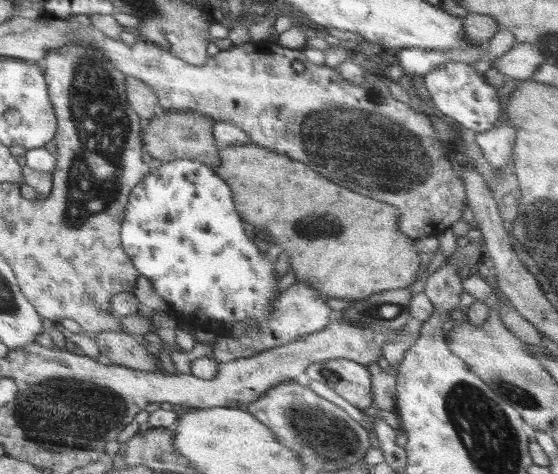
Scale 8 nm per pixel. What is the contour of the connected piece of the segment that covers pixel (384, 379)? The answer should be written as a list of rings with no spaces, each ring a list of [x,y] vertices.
[[[379,363],[366,364],[370,371],[373,406],[380,410],[396,410],[396,378],[380,368]]]

